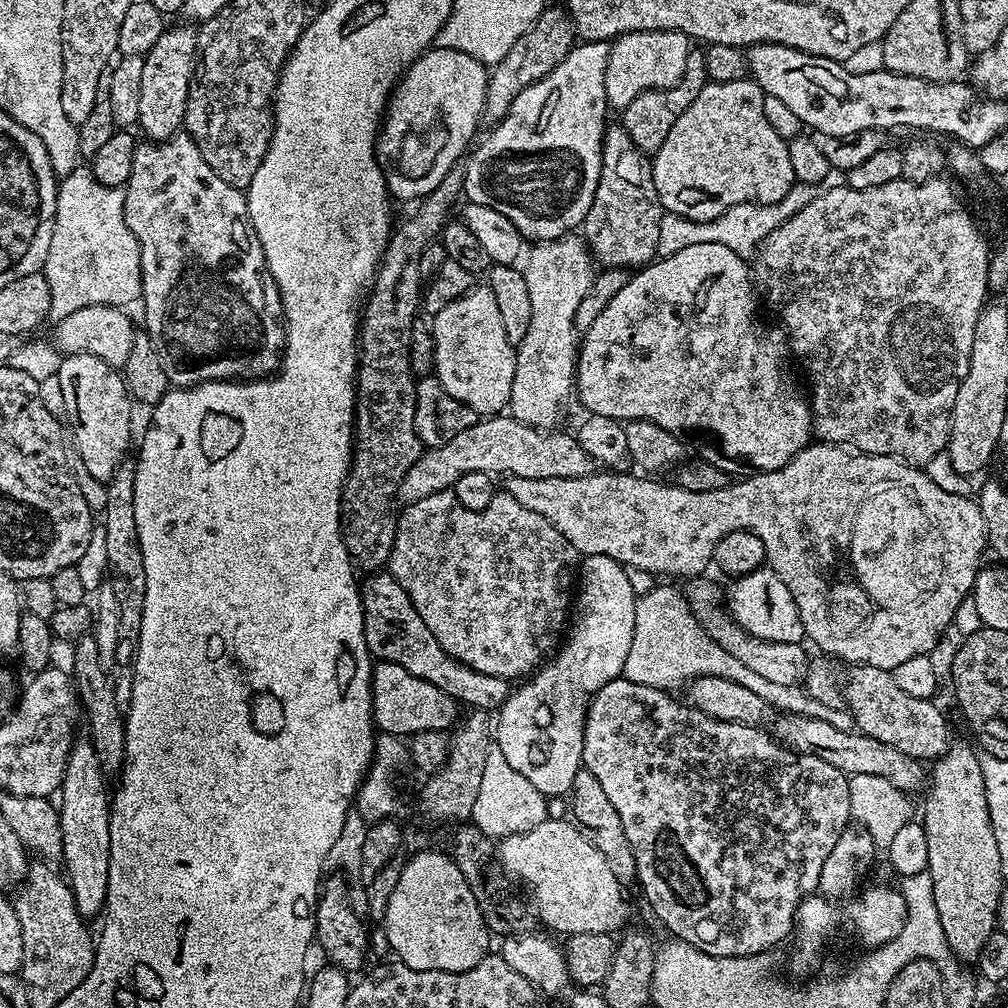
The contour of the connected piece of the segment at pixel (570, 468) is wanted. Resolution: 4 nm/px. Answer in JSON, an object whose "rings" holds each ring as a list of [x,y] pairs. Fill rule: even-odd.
{"rings":[[[511,414],[477,419],[474,426],[450,438],[446,446],[421,451],[418,462],[410,466],[406,478],[400,483],[399,503],[407,506],[422,498],[430,498],[430,494],[449,491],[462,474],[471,472],[504,472],[522,478],[582,478],[597,471],[597,461],[582,450],[571,431],[556,431],[534,428],[515,420]]]}

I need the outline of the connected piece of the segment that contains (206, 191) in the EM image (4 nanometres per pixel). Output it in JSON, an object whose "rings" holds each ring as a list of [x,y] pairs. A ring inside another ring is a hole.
{"rings":[[[187,134],[171,136],[169,140],[137,143],[134,150],[134,167],[130,169],[130,178],[124,188],[124,217],[126,226],[134,234],[140,244],[140,273],[142,286],[140,295],[144,304],[144,324],[148,327],[147,339],[152,341],[162,358],[162,366],[168,375],[169,385],[178,388],[192,388],[196,384],[205,384],[211,380],[258,380],[267,378],[279,369],[280,361],[286,347],[286,329],[284,326],[284,303],[280,301],[280,291],[266,266],[266,254],[262,250],[262,242],[258,242],[258,234],[250,222],[248,198],[241,189],[230,186],[230,182],[222,182],[210,166],[206,166],[206,158],[198,150],[198,146]]]}

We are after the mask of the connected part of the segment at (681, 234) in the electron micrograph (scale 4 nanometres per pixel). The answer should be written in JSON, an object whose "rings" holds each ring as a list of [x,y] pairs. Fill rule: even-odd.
{"rings":[[[828,168],[826,177],[822,182],[816,184],[804,184],[796,181],[784,198],[776,203],[756,204],[739,203],[738,206],[728,207],[718,218],[709,221],[696,221],[682,218],[680,215],[665,213],[658,234],[659,257],[673,256],[679,250],[684,250],[687,246],[694,246],[701,242],[718,242],[733,250],[744,259],[749,259],[770,233],[777,229],[782,222],[788,221],[791,217],[802,210],[806,205],[822,193],[831,189],[840,189],[847,185],[847,173],[837,168]]]}

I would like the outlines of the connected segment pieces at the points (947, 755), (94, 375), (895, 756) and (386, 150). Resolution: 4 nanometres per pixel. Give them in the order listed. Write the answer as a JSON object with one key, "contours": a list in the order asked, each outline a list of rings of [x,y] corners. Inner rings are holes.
{"contours":[[[[949,743],[945,752],[931,765],[930,783],[923,793],[922,817],[929,850],[926,875],[934,882],[934,906],[938,906],[938,919],[942,922],[942,934],[946,934],[948,948],[961,962],[975,961],[986,944],[986,938],[997,931],[1000,895],[1006,888],[1002,865],[998,862],[998,845],[994,842],[994,830],[990,826],[990,812],[986,806],[980,756],[977,749],[969,744]]],[[[89,352],[64,356],[56,373],[62,382],[62,399],[66,401],[66,417],[72,420],[72,432],[76,435],[76,448],[80,451],[83,471],[95,480],[109,481],[120,463],[129,455],[128,443],[132,440],[133,401],[123,375],[102,358],[94,358]]],[[[789,712],[777,715],[775,718],[776,739],[794,752],[808,752],[811,756],[822,758],[822,762],[830,762],[830,766],[848,773],[849,777],[858,774],[881,775],[898,790],[907,794],[915,794],[916,791],[919,793],[925,787],[925,765],[921,761],[911,760],[909,756],[902,754],[902,750],[894,746],[886,746],[859,730],[843,732],[830,726],[826,721],[819,721],[818,718],[795,716]]],[[[439,46],[429,48],[404,73],[388,101],[386,115],[376,137],[376,158],[384,170],[389,193],[397,201],[416,202],[428,196],[430,190],[434,190],[434,186],[438,186],[438,182],[442,182],[442,178],[446,178],[446,174],[457,167],[456,156],[463,157],[469,151],[473,143],[472,135],[476,127],[482,124],[488,74],[489,69],[485,64],[470,58],[470,54]]]]}

